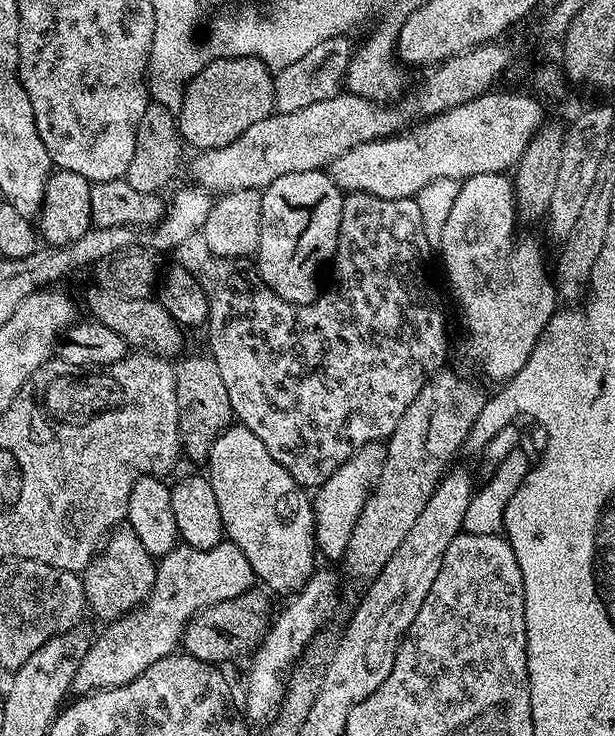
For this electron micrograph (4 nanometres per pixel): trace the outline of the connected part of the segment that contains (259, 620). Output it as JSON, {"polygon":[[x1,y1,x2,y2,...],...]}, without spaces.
{"polygon":[[264,590,240,591,238,598,228,598,226,602,204,608,184,631,183,651,217,666,223,665,223,660,232,660,243,652,251,653,259,648,274,619,274,608,272,612,272,604,268,599,269,593]]}

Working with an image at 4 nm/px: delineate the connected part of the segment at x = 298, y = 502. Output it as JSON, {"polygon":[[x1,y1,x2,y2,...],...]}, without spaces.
{"polygon":[[241,424,231,425,211,447,206,461,207,477,217,498,222,516,225,537,242,550,243,560,250,562,252,575,261,580,269,593,295,594,312,579,317,571,318,549,316,547,315,509,309,493,294,482,284,467,279,466,262,440]]}

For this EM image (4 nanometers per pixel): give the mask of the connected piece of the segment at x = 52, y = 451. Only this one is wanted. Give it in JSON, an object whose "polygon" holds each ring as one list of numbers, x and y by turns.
{"polygon":[[137,351,108,365,108,369,118,384,122,382,128,396,128,416,120,416,122,424,118,422,116,410,112,410,112,406,96,408,92,412,88,410,88,414,84,414,84,420,60,420,56,424,62,426,62,438,56,440,58,444,46,444,42,446,42,452,34,452,34,456,26,454,22,464,28,466,24,466,24,472,18,474,24,474,24,486,32,488,30,492,26,492,24,514,18,514,32,516,34,520,32,524,36,546,34,552,30,552,30,560,46,562,55,568,63,568,65,572,83,573,91,563,102,537,117,523,115,520,119,516,121,518,125,515,132,481,138,473,164,474,160,472,170,471,176,460,176,452,178,456,181,451,175,367,165,357]]}

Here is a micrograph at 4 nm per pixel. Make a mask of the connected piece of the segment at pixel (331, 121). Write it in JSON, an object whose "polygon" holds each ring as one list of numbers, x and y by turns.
{"polygon":[[337,94,322,102,314,102,314,106,294,110,294,114,273,111,271,116,262,118,262,122,254,122,254,126,246,130,246,134,238,134,238,138,234,138,229,144,197,151,192,160,192,176,196,179,193,181,209,194,223,194,251,188,263,190,270,186,270,182,291,172,315,172,338,154,354,146,397,135,401,131,400,123,403,122,404,116,398,109,387,108,388,106,384,102,367,100,364,96]]}

